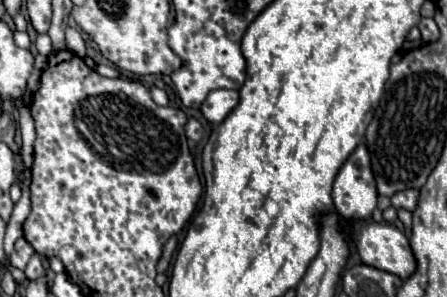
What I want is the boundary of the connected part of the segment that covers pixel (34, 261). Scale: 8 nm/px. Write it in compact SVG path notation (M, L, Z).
M34 254L34 256L30 258L30 262L28 262L28 266L26 266L24 274L26 274L26 280L36 280L38 276L46 274L46 270L44 270L44 266L42 266L42 262L40 262L40 256L38 256L38 254Z

